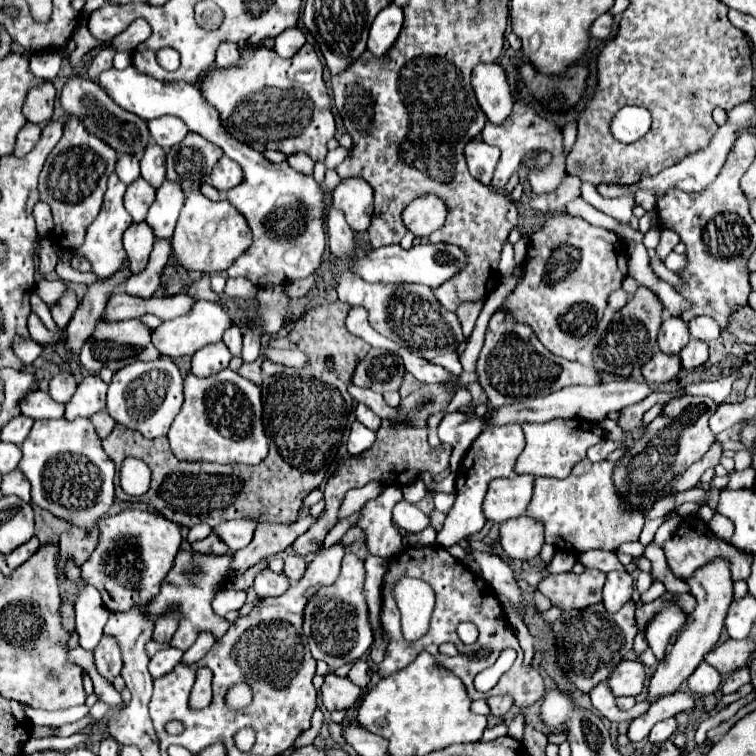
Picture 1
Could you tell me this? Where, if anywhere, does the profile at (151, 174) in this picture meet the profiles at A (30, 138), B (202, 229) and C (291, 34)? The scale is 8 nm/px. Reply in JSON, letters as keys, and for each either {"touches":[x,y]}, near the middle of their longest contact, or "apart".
{"A":"apart","B":"apart","C":"apart"}

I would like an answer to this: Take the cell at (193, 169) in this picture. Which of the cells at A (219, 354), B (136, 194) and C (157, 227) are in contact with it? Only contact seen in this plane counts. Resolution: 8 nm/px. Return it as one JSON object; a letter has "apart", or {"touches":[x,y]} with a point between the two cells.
{"A":"apart","B":"apart","C":{"touches":[178,184]}}

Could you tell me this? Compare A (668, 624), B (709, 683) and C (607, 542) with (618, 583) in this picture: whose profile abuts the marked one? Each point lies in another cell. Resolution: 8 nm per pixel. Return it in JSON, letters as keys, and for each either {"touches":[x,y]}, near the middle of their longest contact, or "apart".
{"A":"apart","B":"apart","C":"apart"}

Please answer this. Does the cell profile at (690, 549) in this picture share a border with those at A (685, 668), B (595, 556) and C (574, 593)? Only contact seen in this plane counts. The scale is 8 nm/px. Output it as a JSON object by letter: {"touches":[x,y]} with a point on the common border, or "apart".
{"A":{"touches":[712,561]},"B":"apart","C":"apart"}

